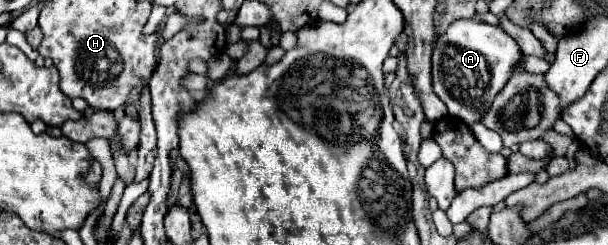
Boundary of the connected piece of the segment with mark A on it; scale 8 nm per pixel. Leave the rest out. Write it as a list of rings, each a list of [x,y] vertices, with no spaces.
[[[461,18],[461,20],[453,22],[453,26],[449,26],[445,30],[445,34],[441,34],[435,42],[433,90],[447,104],[451,116],[455,116],[471,126],[475,122],[481,122],[481,114],[485,114],[485,110],[489,110],[489,104],[493,102],[495,94],[501,92],[505,82],[511,78],[513,66],[519,62],[519,58],[521,58],[521,50],[517,46],[517,42],[511,36],[507,36],[499,26],[481,22],[477,18]]]

